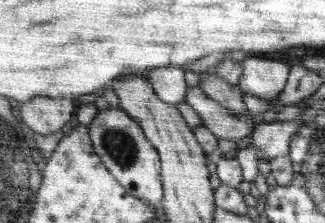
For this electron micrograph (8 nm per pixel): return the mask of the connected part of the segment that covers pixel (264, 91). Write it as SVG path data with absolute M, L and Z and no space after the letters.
M248 56L241 64L243 77L238 88L244 94L252 94L272 101L280 95L288 82L290 66L286 63Z

